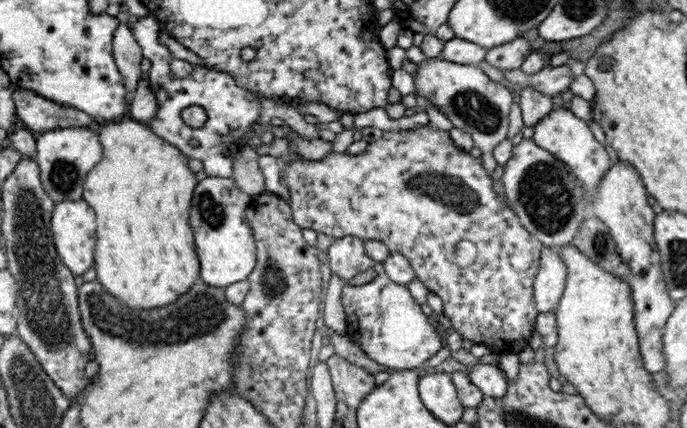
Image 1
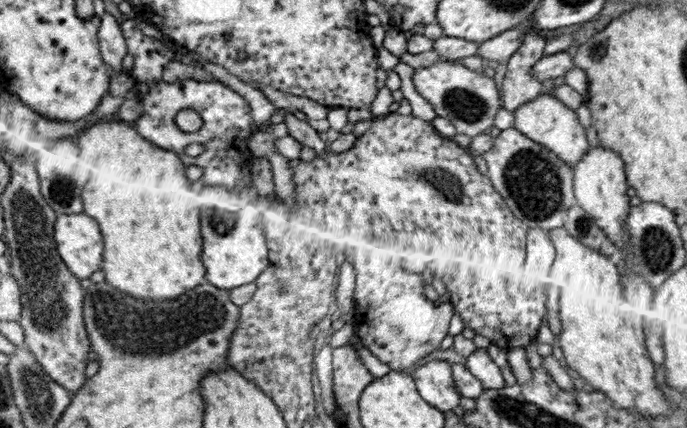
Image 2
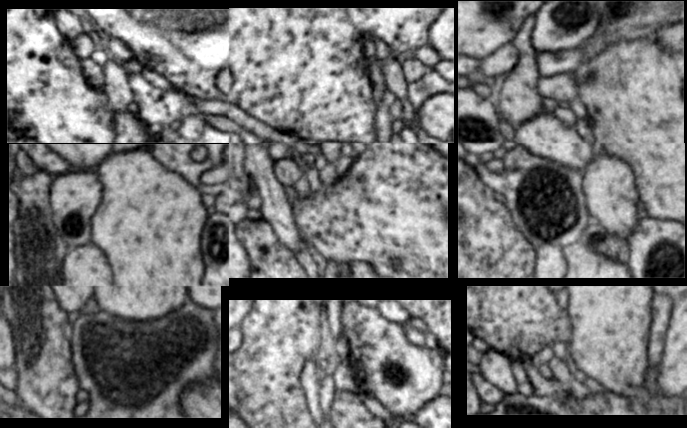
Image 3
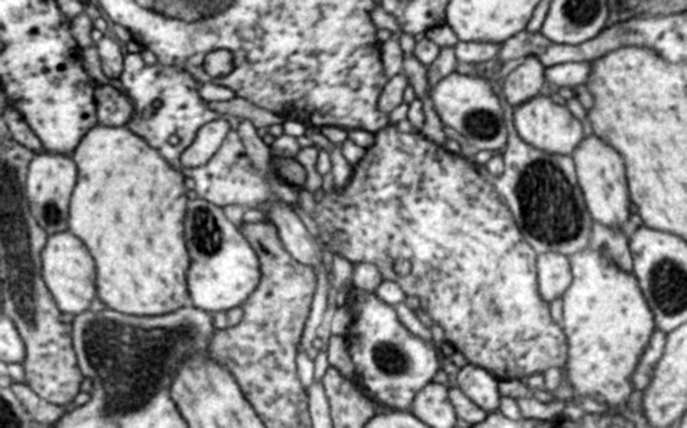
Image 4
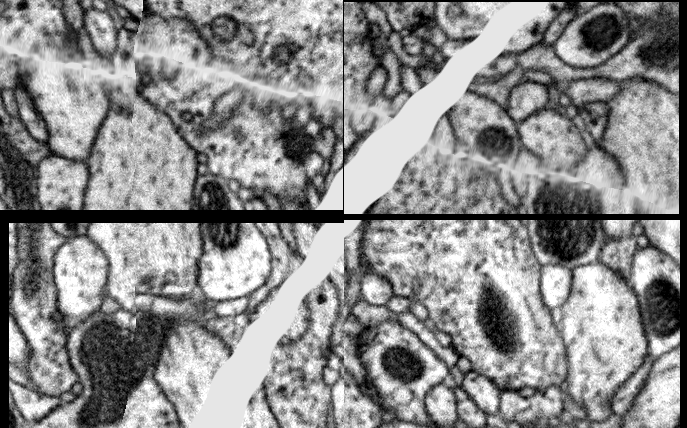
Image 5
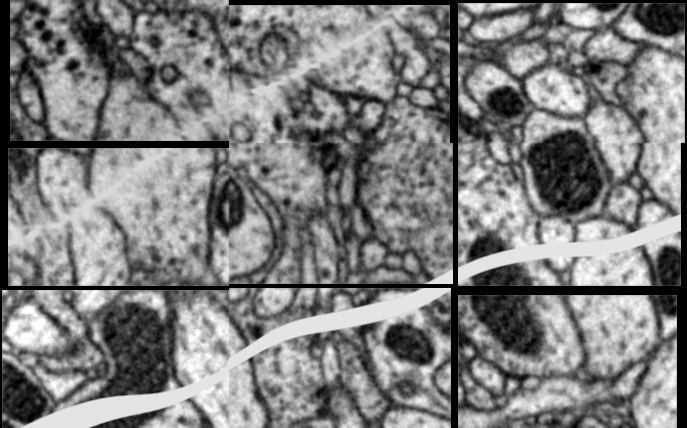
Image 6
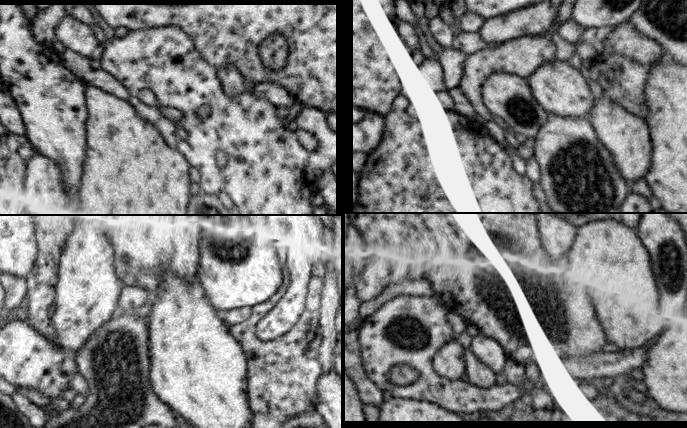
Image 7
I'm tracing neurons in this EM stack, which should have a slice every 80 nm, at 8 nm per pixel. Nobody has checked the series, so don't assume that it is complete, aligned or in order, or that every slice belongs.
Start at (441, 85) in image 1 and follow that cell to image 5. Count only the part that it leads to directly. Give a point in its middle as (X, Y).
(488, 130)

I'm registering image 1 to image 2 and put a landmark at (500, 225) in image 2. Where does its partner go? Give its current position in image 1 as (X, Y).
(514, 243)

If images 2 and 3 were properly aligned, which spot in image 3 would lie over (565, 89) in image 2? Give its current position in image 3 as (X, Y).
(562, 113)

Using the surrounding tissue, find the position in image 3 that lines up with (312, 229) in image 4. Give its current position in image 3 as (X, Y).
(308, 231)

